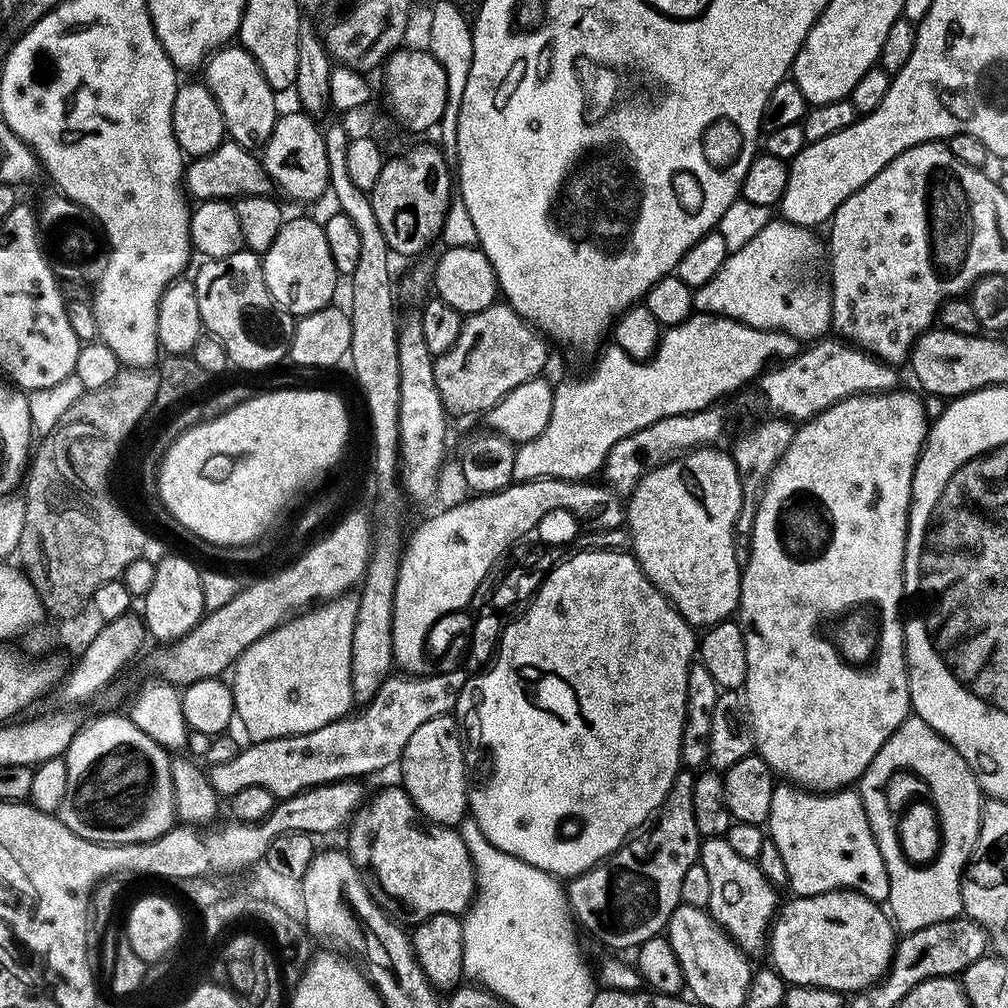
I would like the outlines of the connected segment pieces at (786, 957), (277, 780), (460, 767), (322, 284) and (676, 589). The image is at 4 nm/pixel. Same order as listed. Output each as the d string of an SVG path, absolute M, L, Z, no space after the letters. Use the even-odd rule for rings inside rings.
M841 890L838 892L827 892L826 894L814 894L813 896L793 895L791 899L792 901L789 904L781 903L779 905L778 911L770 925L766 941L767 955L772 955L771 967L779 974L781 981L785 985L818 986L819 988L834 990L841 994L855 994L863 992L866 988L873 987L887 973L888 966L894 959L898 943L898 932L894 927L893 921L890 919L889 913L877 901L872 900L869 896L863 896L862 893L855 890Z
M373 698L361 707L361 712L353 711L306 734L249 743L249 748L241 747L230 762L211 765L207 769L208 783L221 798L230 798L238 790L246 790L246 786L262 786L277 798L287 798L321 784L368 776L380 768L379 703Z
M432 714L421 720L424 721L409 734L400 756L402 787L425 821L445 826L459 825L470 812L470 768L466 763L461 725L452 714Z
M304 216L297 220L285 219L282 230L278 230L278 238L274 238L267 252L263 253L262 263L266 286L276 307L289 317L309 316L333 303L338 273L334 258L330 258L330 246L326 243L324 226L319 219L307 220Z
M694 447L680 459L645 471L626 500L626 529L632 535L631 551L649 583L679 615L696 630L723 624L740 607L742 560L732 533L744 497L740 493L740 471L727 451L719 447Z

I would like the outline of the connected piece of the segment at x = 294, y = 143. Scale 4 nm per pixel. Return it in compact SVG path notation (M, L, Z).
M295 110L277 115L276 125L270 134L270 138L264 143L262 149L262 163L277 189L281 188L288 196L301 196L304 200L316 200L323 192L329 191L328 162L326 146L324 145L324 133L321 125L316 125L313 117L303 110Z

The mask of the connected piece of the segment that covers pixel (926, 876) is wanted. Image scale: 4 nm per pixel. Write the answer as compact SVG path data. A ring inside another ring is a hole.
M909 714L902 722L902 726L898 726L898 730L894 730L894 734L890 734L890 738L886 738L882 750L878 750L878 754L874 754L874 764L866 766L866 770L860 775L858 791L866 806L866 818L870 822L874 838L878 842L882 862L886 866L886 874L888 875L886 908L895 927L901 933L907 934L922 930L926 926L934 926L934 922L957 919L961 913L956 909L956 904L964 904L960 893L960 878L964 875L964 870L967 868L972 854L972 848L976 845L976 839L980 833L980 817L984 814L986 803L977 773L973 772L972 767L962 758L962 754L958 754L958 750L945 736L939 736L922 717ZM882 764L900 764L896 766L920 764L918 775L929 786L936 788L936 800L940 800L940 808L944 808L944 820L948 820L948 844L944 844L944 856L940 856L940 860L936 860L936 868L928 868L928 872L916 872L916 868L908 868L902 850L896 845L896 834L892 832L892 820L889 819L887 812L889 802L886 800L886 793L876 792L872 789L872 780L878 774L877 766L882 766Z

